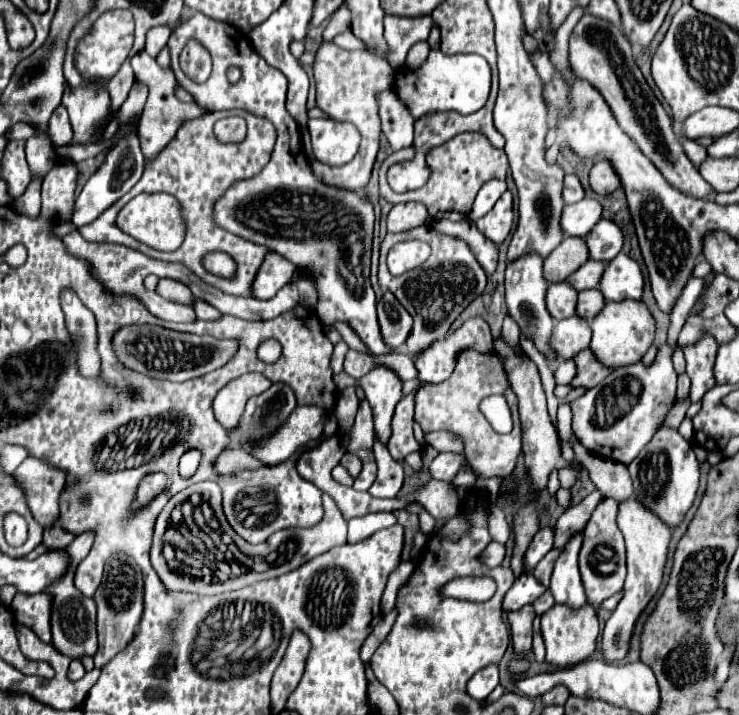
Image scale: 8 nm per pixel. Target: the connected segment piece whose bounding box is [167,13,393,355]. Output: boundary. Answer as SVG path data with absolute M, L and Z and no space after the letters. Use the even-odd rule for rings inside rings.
M203 13L187 17L169 37L171 69L177 77L179 87L189 91L197 105L217 111L219 107L245 107L247 111L269 119L277 129L277 141L269 163L261 173L247 181L239 181L227 189L227 193L215 205L215 223L225 231L239 235L243 239L267 245L295 265L301 265L307 273L317 279L319 305L317 315L325 325L333 321L349 321L363 343L375 355L393 353L387 343L383 343L377 311L375 293L369 283L369 263L371 263L371 239L373 239L373 205L363 203L357 193L341 191L323 185L313 175L309 161L303 153L301 133L285 109L287 77L255 55L247 35L235 27L215 21ZM187 39L199 39L203 47L211 53L213 73L209 81L195 83L183 75L179 67L179 53ZM235 65L243 71L243 77L231 85L227 81L227 69ZM197 87L197 89L195 89Z

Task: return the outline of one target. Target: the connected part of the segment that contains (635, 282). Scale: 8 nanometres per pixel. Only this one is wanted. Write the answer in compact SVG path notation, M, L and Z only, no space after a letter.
M619 253L611 259L605 269L599 289L607 301L623 301L623 299L641 299L643 295L643 273L635 259L625 253Z

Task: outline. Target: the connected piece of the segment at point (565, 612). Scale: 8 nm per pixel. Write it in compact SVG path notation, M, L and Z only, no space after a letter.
M555 605L553 609L549 609L543 619L541 619L541 637L545 641L547 647L547 657L545 661L557 669L567 669L567 667L575 667L583 661L587 661L597 647L597 637L599 637L599 621L597 621L597 613L593 611L591 605L585 605L577 611L563 607L563 605Z

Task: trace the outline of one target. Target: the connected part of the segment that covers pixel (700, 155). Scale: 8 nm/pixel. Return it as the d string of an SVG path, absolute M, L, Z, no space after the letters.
M683 139L683 149L687 151L687 157L699 167L705 159L707 159L707 151L705 151L705 147L701 147L699 143L695 143L695 141L691 141L691 139Z

